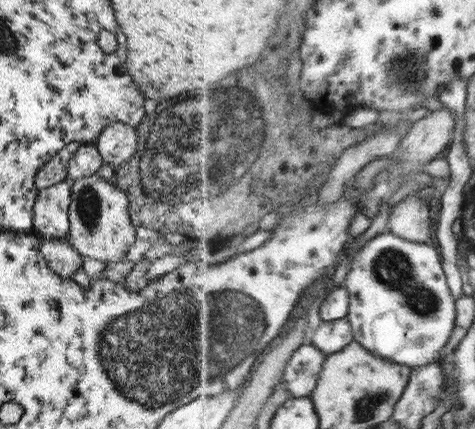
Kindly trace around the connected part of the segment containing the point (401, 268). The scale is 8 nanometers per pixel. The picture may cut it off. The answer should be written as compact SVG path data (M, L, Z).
M379 234L356 252L343 285L351 294L347 317L355 341L382 359L411 368L440 361L455 330L458 308L443 268L442 255L431 243L412 241L395 234Z

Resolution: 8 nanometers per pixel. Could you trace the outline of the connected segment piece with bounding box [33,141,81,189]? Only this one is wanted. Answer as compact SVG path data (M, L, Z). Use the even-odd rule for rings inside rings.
M70 142L61 148L51 159L45 162L45 164L41 165L37 173L35 173L35 179L33 179L36 188L42 189L43 187L48 187L67 180L67 161L73 156L79 146L81 146L80 142Z

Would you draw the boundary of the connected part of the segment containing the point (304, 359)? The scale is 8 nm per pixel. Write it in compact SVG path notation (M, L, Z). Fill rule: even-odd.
M312 343L303 345L292 354L283 375L291 398L312 395L321 378L327 356Z

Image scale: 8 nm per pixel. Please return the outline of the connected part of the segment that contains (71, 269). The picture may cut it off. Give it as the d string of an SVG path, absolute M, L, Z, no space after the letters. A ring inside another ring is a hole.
M39 238L39 252L53 273L63 279L73 278L82 258L65 239Z

